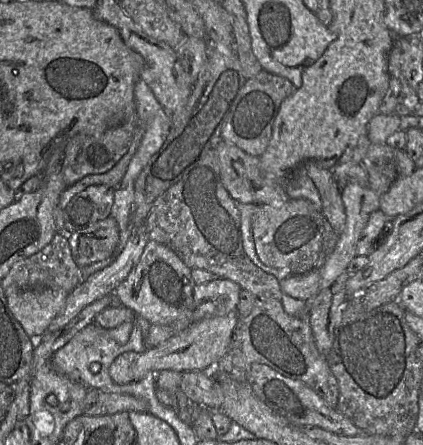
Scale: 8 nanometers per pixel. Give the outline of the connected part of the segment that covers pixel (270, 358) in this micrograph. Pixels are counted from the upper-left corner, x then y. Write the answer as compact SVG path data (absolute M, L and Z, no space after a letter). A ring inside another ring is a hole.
M216 137L208 153L196 162L192 168L167 191L159 196L151 206L144 225L149 240L171 248L190 269L203 269L237 283L253 297L253 308L246 317L239 317L231 341L216 363L217 375L225 375L241 382L248 382L248 374L253 364L264 364L281 375L299 380L312 388L330 407L336 408L339 399L339 386L336 377L329 368L326 356L322 355L315 343L308 316L291 316L282 306L282 291L279 281L272 274L257 267L243 249L240 229L240 211L236 201L224 187L220 177L217 147L222 137Z

